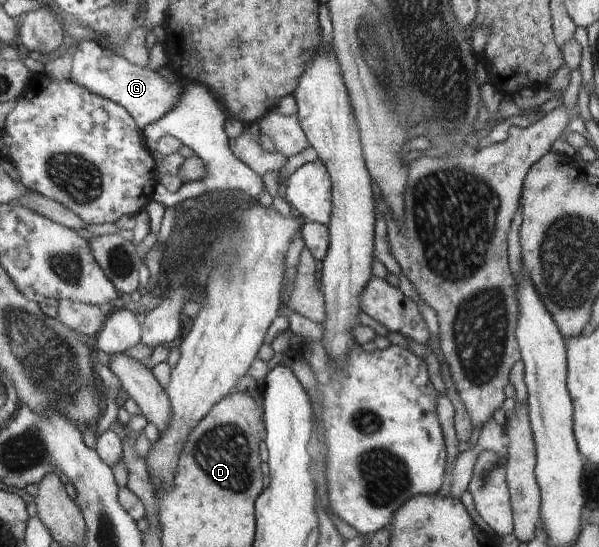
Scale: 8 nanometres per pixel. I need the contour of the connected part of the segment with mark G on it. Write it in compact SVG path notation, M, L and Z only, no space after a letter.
M80 41L74 46L72 53L74 57L70 80L102 98L123 106L141 131L168 114L192 84L184 80L181 74L178 74L179 85L172 84L170 80L160 75L158 70L133 65L123 56L101 47L96 41Z

